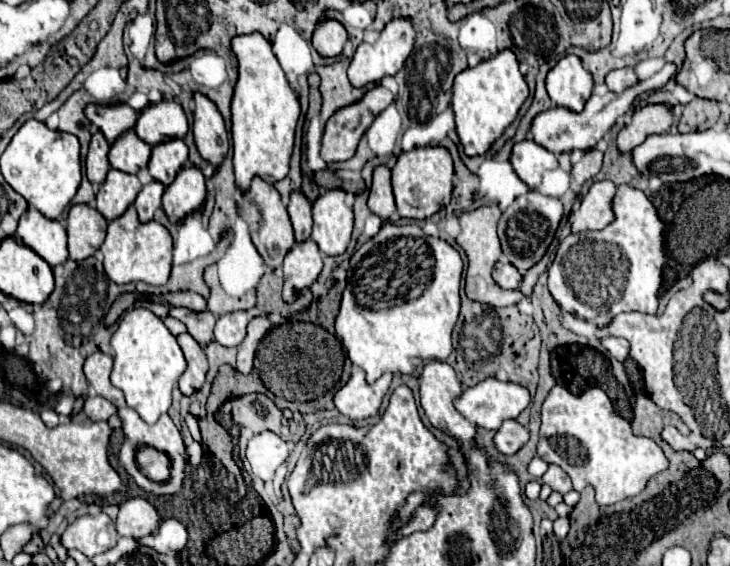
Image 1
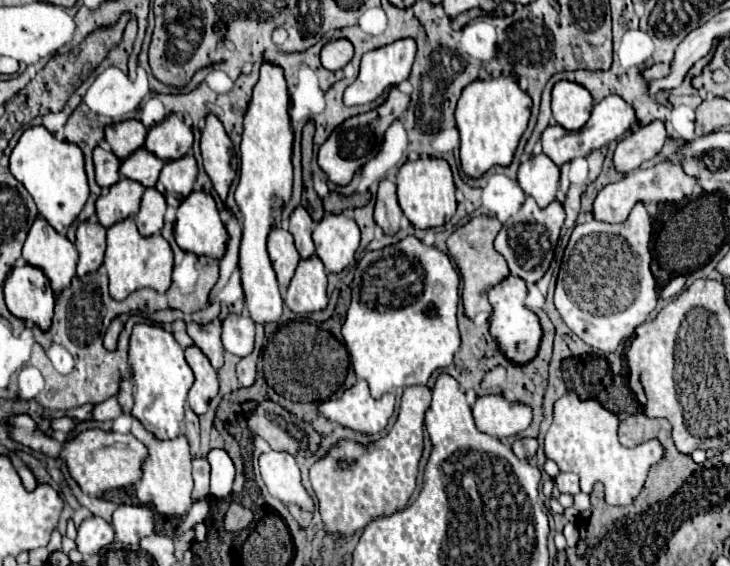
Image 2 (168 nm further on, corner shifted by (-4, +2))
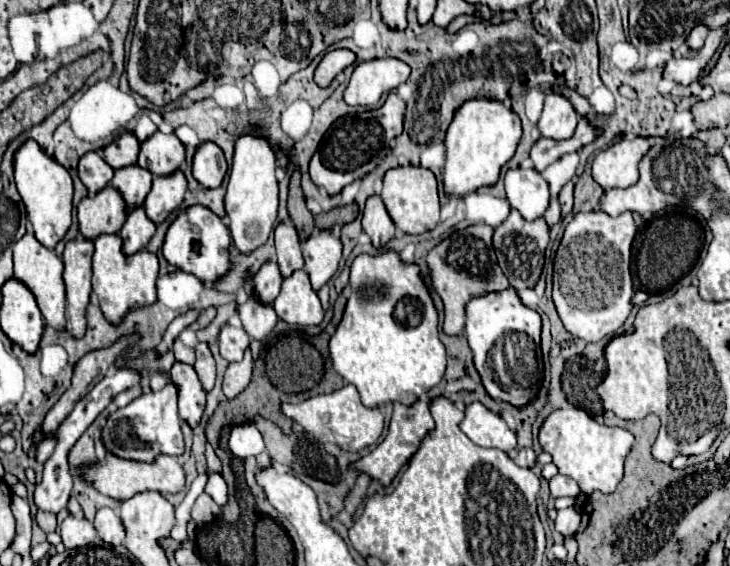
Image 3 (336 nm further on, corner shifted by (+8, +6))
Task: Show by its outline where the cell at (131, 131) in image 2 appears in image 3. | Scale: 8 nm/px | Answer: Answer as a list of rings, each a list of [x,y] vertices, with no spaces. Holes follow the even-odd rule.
[[[124,132],[120,138],[116,138],[112,144],[108,144],[102,150],[102,154],[104,154],[104,160],[116,170],[116,168],[136,164],[138,148],[140,148],[138,138],[132,132]]]

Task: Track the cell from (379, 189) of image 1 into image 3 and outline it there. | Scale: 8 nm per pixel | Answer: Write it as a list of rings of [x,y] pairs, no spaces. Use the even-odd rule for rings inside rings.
[[[376,194],[366,200],[366,208],[362,214],[362,228],[376,248],[382,248],[396,234],[396,226],[392,224],[392,218],[388,216],[384,202]]]

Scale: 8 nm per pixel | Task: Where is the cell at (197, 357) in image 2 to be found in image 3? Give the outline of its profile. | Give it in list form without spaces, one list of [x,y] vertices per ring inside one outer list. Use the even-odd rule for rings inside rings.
[[[176,362],[170,370],[172,382],[178,384],[178,412],[192,428],[200,422],[206,406],[206,392],[198,380],[196,370],[190,364]]]

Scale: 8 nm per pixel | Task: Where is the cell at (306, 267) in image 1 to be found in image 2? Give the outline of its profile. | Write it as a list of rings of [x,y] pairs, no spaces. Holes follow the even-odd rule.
[[[312,256],[312,260],[300,260],[284,302],[296,314],[320,312],[328,306],[326,268],[316,260],[316,256]]]

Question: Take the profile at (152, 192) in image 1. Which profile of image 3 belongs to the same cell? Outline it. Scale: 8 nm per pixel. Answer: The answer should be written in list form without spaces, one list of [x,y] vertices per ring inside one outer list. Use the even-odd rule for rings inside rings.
[[[144,206],[132,208],[132,212],[128,214],[128,220],[124,222],[124,226],[120,230],[120,236],[124,240],[124,252],[134,254],[134,252],[146,248],[154,230],[156,230],[156,224],[152,224],[152,220],[148,220]]]

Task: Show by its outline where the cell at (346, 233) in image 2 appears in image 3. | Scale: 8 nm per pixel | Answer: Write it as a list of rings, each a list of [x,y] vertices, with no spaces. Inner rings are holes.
[[[318,230],[304,240],[302,254],[306,260],[312,288],[318,290],[338,270],[342,258],[342,240],[332,230]]]

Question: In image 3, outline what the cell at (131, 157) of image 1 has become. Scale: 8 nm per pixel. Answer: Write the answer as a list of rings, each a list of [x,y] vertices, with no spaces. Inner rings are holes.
[[[132,164],[128,168],[118,168],[114,172],[112,186],[122,192],[128,210],[132,210],[134,206],[144,204],[144,198],[152,186],[152,174],[144,172],[144,168],[140,168],[138,164]]]

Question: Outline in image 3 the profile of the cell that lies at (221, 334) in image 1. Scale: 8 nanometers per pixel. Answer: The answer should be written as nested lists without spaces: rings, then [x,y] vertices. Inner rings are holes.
[[[224,324],[218,336],[220,356],[228,362],[240,362],[244,356],[244,350],[250,344],[250,336],[244,332],[244,328],[236,328],[232,324]]]

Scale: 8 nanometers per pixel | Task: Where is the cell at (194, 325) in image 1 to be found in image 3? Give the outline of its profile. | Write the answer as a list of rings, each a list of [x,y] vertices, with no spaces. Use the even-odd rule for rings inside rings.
[[[198,342],[196,344],[194,370],[198,372],[202,388],[204,390],[212,390],[214,378],[216,378],[216,366],[214,366],[214,358],[212,358],[212,352],[210,352],[210,348],[208,348],[206,342]]]

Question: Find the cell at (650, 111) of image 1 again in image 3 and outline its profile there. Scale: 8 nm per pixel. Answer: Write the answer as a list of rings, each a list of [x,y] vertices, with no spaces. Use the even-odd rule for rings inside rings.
[[[642,136],[622,138],[610,148],[596,154],[592,162],[592,176],[604,188],[628,188],[638,180],[638,162],[650,150]]]

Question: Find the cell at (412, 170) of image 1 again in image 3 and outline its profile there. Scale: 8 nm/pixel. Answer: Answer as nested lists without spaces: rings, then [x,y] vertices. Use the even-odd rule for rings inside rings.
[[[398,166],[390,168],[384,174],[384,190],[382,200],[388,208],[394,224],[406,234],[422,234],[436,228],[440,220],[440,198],[438,198],[438,182],[432,170],[422,166]]]

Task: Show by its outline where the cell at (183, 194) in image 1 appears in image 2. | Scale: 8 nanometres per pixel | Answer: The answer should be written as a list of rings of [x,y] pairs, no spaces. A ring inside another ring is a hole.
[[[192,192],[192,196],[188,196],[188,200],[184,200],[180,204],[180,208],[176,210],[174,236],[176,236],[178,246],[184,252],[192,252],[196,256],[208,256],[212,260],[220,260],[224,256],[224,252],[226,252],[228,232],[226,232],[224,222],[220,220],[214,198],[206,196],[204,192]]]

